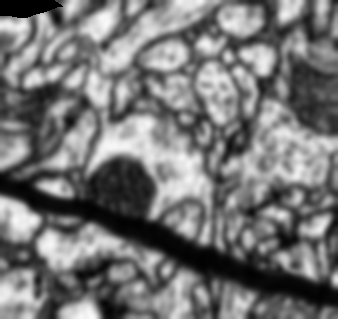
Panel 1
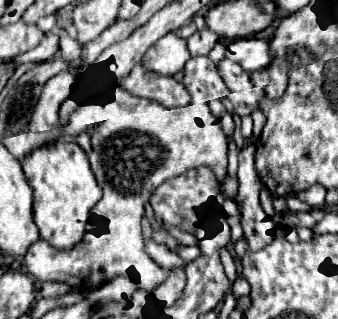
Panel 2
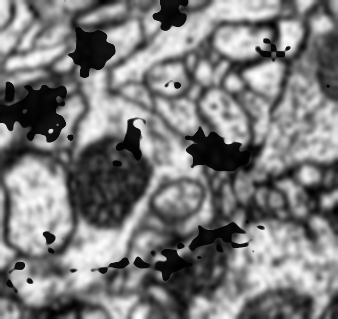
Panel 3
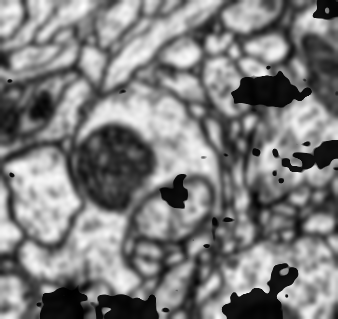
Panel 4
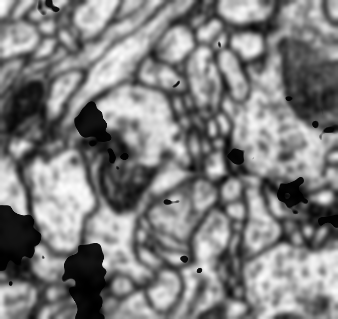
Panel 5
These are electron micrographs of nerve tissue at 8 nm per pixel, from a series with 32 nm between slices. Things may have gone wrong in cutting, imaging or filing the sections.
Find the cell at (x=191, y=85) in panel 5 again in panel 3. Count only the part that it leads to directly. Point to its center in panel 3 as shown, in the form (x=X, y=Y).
(x=232, y=130)

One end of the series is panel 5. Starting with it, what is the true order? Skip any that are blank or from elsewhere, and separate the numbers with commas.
5, 2, 4, 1, 3

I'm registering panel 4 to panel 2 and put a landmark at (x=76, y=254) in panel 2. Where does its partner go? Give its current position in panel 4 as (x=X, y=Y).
(x=63, y=256)

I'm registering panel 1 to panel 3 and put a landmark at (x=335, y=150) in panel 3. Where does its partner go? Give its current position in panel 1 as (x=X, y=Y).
(x=320, y=171)

